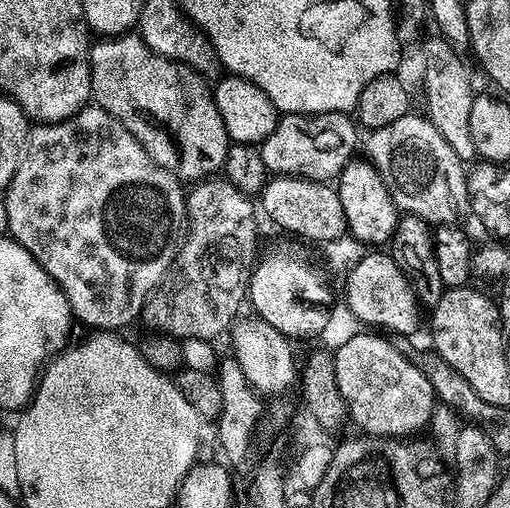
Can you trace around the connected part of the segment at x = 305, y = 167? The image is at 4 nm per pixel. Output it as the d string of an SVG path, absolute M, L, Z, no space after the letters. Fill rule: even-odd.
M333 111L332 113L316 113L315 115L283 114L281 118L279 118L276 129L272 129L272 133L268 133L268 137L260 144L260 150L264 157L264 165L266 166L267 172L274 177L280 175L291 175L297 179L307 179L308 181L316 181L317 183L330 183L331 181L337 180L338 176L341 175L342 170L346 168L347 163L349 163L351 159L355 158L357 151L354 150L356 150L357 147L359 150L360 147L360 137L358 141L357 130L359 131L359 128L356 126L355 120L351 118L349 114L340 111Z

